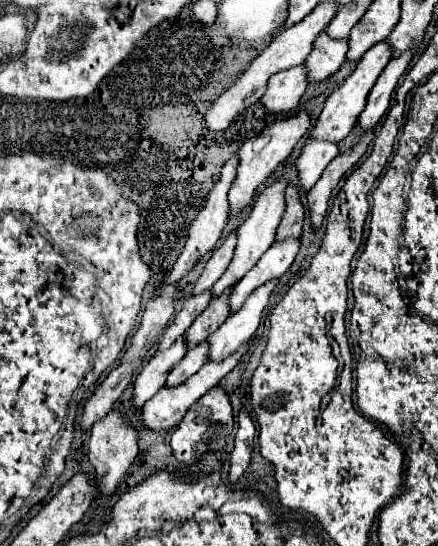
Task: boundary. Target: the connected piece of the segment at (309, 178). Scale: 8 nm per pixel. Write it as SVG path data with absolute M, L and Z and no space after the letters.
M308 139L298 161L298 181L302 187L310 189L326 169L326 165L338 155L336 143L326 143L322 139Z

